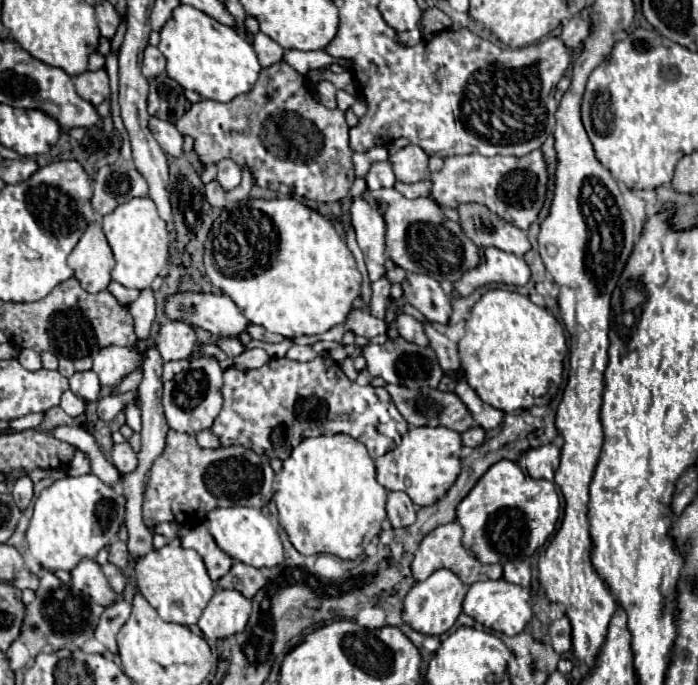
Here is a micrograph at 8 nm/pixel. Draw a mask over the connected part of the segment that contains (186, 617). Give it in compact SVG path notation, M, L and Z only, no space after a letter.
M165 545L141 557L135 565L135 581L143 597L151 603L151 607L157 609L157 613L165 621L181 625L195 625L215 593L213 581L209 579L199 553L179 545Z

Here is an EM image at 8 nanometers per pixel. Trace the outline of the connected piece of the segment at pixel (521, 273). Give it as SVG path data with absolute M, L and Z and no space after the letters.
M487 247L481 253L481 265L465 273L465 277L461 277L461 281L455 283L453 295L465 297L465 295L471 295L477 287L489 285L489 283L527 285L529 277L531 277L531 271L525 259L519 259L513 253L505 253L495 247Z

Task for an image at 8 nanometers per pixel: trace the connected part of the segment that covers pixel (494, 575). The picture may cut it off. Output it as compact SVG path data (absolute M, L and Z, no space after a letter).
M457 521L441 525L435 531L431 531L421 541L421 545L415 553L415 559L413 559L413 565L411 565L413 577L417 581L423 581L431 573L435 573L437 569L451 569L467 587L477 583L477 581L485 581L485 579L501 579L503 577L503 567L501 565L481 565L469 551L465 551L465 547L461 545L461 535L463 535L463 529Z

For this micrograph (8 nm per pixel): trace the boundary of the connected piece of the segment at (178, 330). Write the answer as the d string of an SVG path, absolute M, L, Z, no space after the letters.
M169 321L167 325L161 327L159 337L157 337L157 345L159 345L161 357L165 361L187 359L197 345L197 337L195 337L195 331L189 323Z

